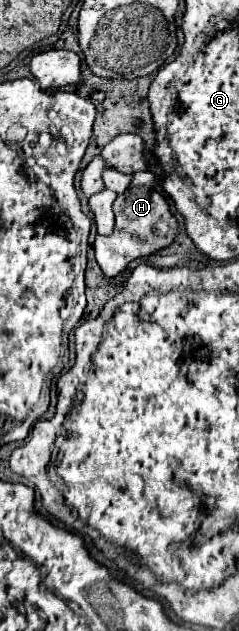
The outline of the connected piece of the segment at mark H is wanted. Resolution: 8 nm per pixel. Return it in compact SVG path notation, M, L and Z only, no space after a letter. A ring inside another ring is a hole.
M135 172L133 174L133 182L129 184L127 192L123 192L121 196L117 196L113 210L115 210L115 230L111 236L101 236L97 234L95 238L95 258L103 270L105 276L117 276L123 268L127 268L129 262L137 260L137 258L145 258L151 254L157 254L159 250L171 246L179 234L179 222L171 212L171 206L167 202L167 198L161 192L159 186L159 176L155 176L153 172ZM159 220L165 220L171 230L165 238L159 238L155 234L155 224Z

